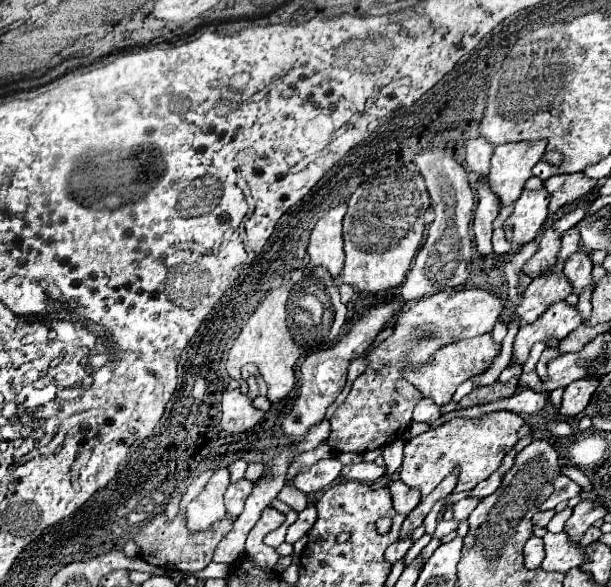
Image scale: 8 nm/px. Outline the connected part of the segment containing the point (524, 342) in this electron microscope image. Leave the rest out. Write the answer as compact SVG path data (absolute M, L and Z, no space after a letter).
M565 301L551 305L537 321L519 327L519 333L513 343L513 361L511 363L523 365L529 357L531 347L537 341L543 341L543 343L549 339L561 341L579 325L581 325L581 317L575 307L567 305Z

